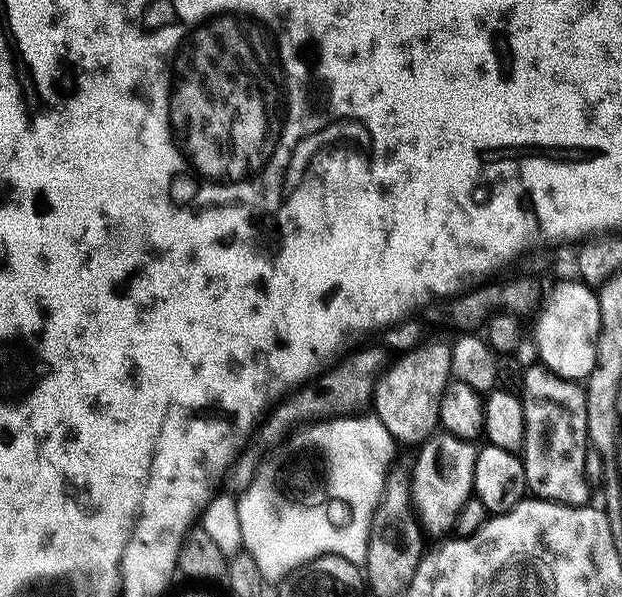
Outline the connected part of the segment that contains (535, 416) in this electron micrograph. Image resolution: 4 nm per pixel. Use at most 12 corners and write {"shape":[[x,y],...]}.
{"shape":[[526,369],[525,486],[584,507],[587,440],[559,376]]}

